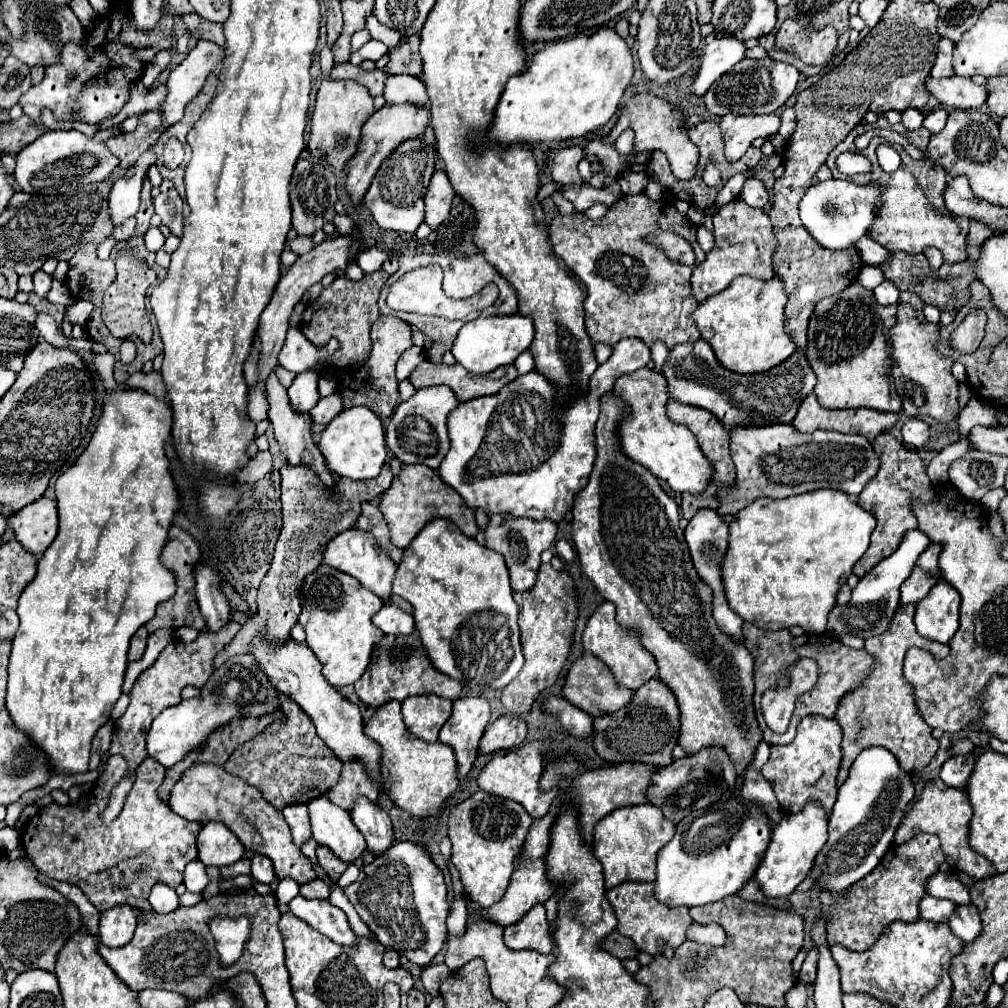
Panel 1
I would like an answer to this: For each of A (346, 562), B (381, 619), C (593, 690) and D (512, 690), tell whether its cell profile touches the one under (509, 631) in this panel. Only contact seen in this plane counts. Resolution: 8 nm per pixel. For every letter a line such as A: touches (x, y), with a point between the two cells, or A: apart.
A: touches (394, 578)
B: touches (414, 623)
C: apart
D: touches (519, 640)

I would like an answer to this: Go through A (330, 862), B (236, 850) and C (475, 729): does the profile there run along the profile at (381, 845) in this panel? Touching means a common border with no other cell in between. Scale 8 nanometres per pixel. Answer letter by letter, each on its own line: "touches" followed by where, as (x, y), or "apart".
A: apart
B: apart
C: apart

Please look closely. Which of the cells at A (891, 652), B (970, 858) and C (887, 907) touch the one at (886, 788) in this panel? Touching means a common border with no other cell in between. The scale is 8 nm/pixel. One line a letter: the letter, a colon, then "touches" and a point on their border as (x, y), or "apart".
A: touches (887, 750)
B: touches (900, 822)
C: touches (870, 872)

